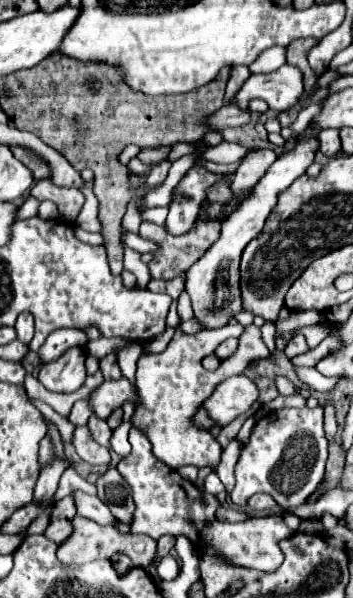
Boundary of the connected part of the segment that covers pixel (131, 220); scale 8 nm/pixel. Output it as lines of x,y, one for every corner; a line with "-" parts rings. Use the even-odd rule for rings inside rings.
137,196
131,199
121,223
126,230
134,233
138,233
140,223
142,222
140,213
136,209
136,203
138,201
139,198

